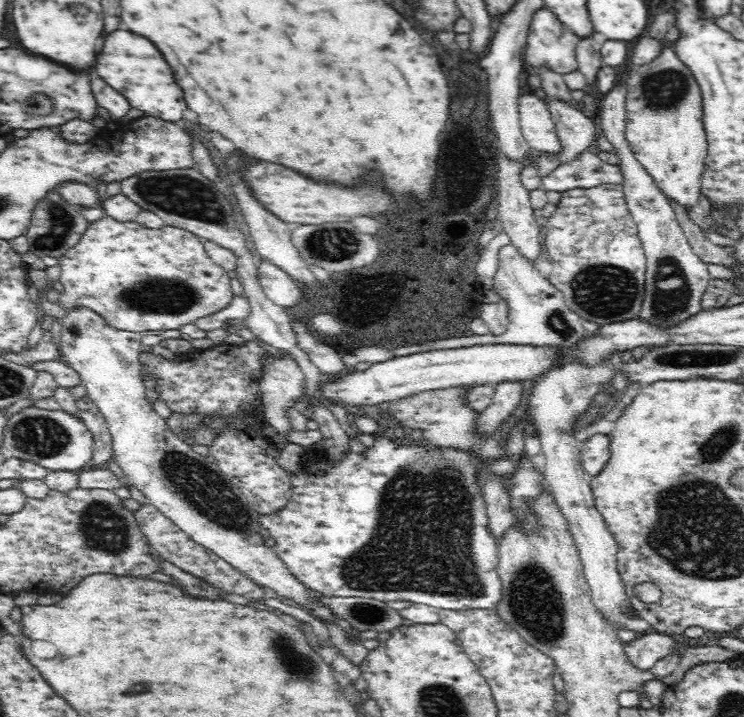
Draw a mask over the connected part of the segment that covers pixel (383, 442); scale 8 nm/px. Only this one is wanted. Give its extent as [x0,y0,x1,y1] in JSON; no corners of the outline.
[259,433,501,611]

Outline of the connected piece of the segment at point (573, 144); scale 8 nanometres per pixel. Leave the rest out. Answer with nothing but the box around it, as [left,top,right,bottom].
[544,98,598,165]

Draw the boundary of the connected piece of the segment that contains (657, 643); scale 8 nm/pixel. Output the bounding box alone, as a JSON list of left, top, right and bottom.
[624,633,682,670]

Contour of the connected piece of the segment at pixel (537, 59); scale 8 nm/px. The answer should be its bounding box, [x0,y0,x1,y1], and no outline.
[523,5,579,75]

